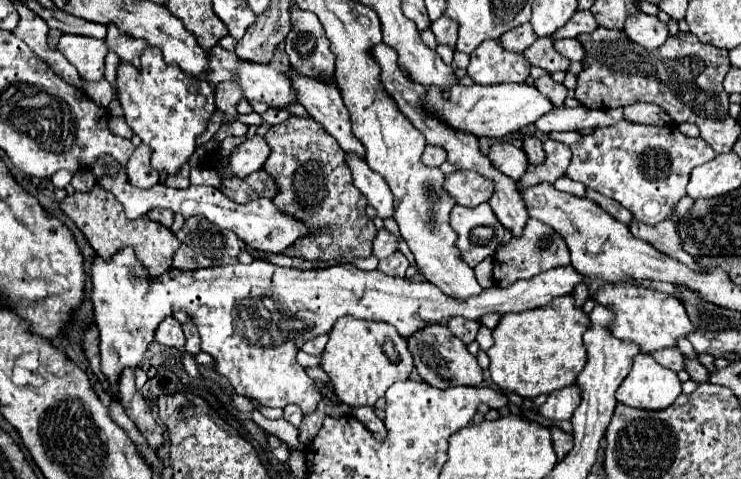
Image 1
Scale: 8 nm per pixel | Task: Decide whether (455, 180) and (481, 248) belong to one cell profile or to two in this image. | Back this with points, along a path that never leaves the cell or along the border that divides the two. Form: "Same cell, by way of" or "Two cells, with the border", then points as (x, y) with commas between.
Two cells, with the border (457, 204), (463, 205), (464, 207), (472, 208), (477, 207), (482, 203), (488, 202)

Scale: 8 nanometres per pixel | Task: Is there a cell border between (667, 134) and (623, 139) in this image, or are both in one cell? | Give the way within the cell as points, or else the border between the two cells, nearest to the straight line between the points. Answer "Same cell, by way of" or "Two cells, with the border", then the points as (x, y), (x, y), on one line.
Same cell, by way of (631, 148)

